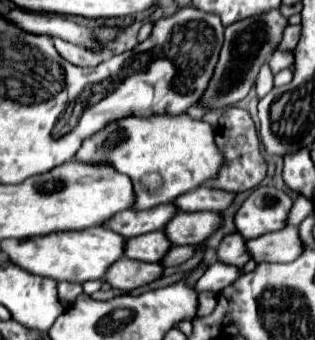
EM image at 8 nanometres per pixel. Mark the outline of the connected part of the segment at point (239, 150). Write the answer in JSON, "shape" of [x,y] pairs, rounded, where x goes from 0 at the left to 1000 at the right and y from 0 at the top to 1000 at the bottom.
{"shape":[[[727,315],[695,350],[695,368],[683,379],[683,415],[695,421],[695,438],[721,456],[721,491],[708,491],[683,538],[657,538],[663,550],[708,550],[714,562],[765,568],[765,562],[790,562],[816,550],[835,532],[848,509],[848,474],[835,468],[829,409],[816,397],[816,379],[790,326],[759,315]]]}

